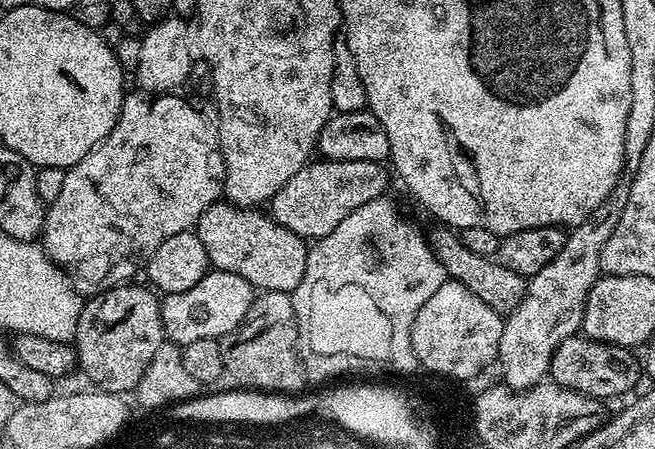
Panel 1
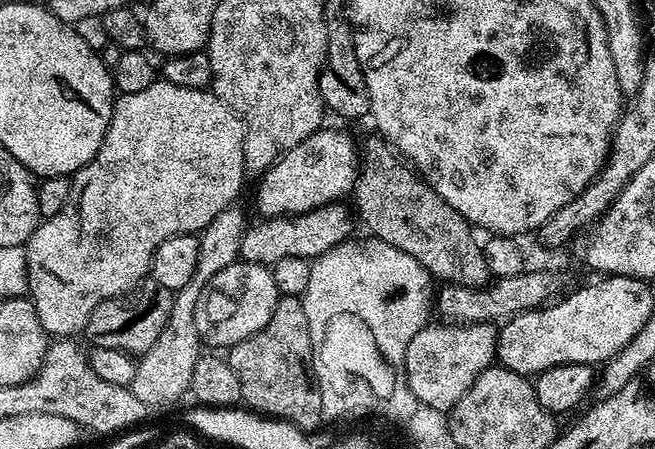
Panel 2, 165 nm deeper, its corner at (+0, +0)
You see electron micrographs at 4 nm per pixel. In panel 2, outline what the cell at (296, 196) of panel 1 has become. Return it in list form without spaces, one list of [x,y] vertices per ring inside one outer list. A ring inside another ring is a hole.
[[[333,202],[315,208],[301,216],[273,216],[261,219],[261,224],[245,227],[240,235],[240,260],[245,264],[262,264],[275,266],[286,258],[302,258],[311,261],[326,254],[349,239],[352,232],[354,216],[349,205],[344,202]],[[349,212],[349,213],[348,213]]]

